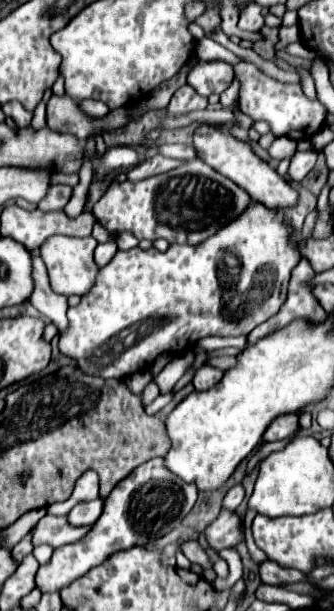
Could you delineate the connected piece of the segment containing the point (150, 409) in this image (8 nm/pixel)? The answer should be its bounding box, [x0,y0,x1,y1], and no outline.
[145,394,171,415]

